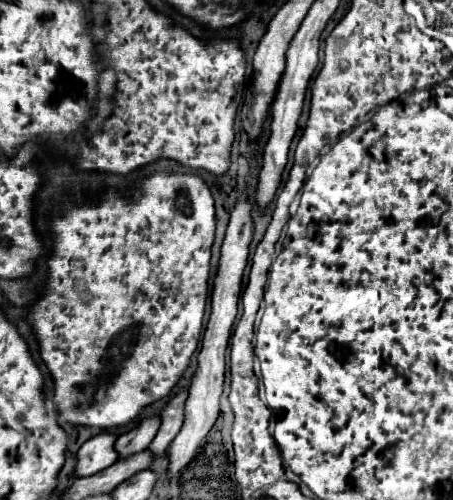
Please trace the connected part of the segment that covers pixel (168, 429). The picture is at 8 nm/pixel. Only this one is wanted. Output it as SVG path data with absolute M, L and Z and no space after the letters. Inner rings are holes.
M181 388L181 390L167 402L167 406L163 408L161 428L159 428L157 436L153 438L153 442L149 444L149 448L151 448L157 456L165 454L167 446L173 442L173 438L175 438L177 432L181 430L181 424L183 424L183 418L185 418L185 398L189 396L187 392L189 392L189 388Z

